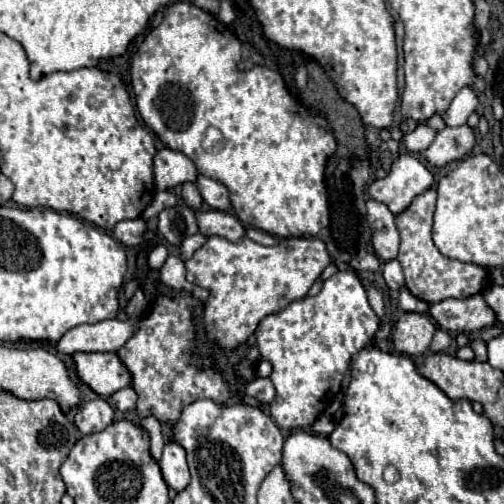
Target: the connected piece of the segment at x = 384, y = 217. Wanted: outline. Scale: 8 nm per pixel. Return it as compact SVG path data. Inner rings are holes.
M368 200L366 214L370 218L372 246L380 260L392 260L398 254L398 230L394 224L394 214L380 202Z

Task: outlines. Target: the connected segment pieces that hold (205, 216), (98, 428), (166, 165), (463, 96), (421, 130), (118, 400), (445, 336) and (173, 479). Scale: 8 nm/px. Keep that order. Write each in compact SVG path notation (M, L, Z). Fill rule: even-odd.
M210 210L210 212L198 212L198 226L204 236L222 236L232 242L238 242L246 236L246 226L228 212Z
M96 398L80 406L74 424L82 434L94 434L102 432L108 424L112 424L112 418L114 418L112 406L104 398Z
M162 148L154 158L154 180L158 190L168 190L184 182L196 182L198 168L182 152Z
M462 88L456 94L456 98L452 100L450 108L446 110L444 122L448 126L462 126L462 124L466 124L468 116L476 110L476 106L478 106L478 96L474 94L474 90L472 88Z
M418 124L410 134L406 134L404 144L410 152L424 152L432 144L434 136L436 136L436 132L432 128L428 128L424 124Z
M122 388L122 390L114 392L108 398L108 402L120 412L128 412L128 410L134 410L134 406L136 406L136 394L132 388Z
M436 330L434 338L432 338L432 344L430 344L430 350L432 352L446 352L450 342L452 342L452 338L450 338L450 334L446 330Z
M170 442L164 446L162 458L160 458L160 470L170 488L176 492L184 490L190 484L190 472L186 464L186 452L180 444Z

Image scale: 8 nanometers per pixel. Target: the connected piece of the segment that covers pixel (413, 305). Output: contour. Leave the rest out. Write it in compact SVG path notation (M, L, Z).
M406 286L400 288L398 302L400 302L400 308L406 310L406 312L428 312L428 304L422 302L422 300L418 300L416 296L412 296Z

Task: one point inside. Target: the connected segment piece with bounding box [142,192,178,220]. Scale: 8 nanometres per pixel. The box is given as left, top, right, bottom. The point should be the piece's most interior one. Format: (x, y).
(162, 200)

